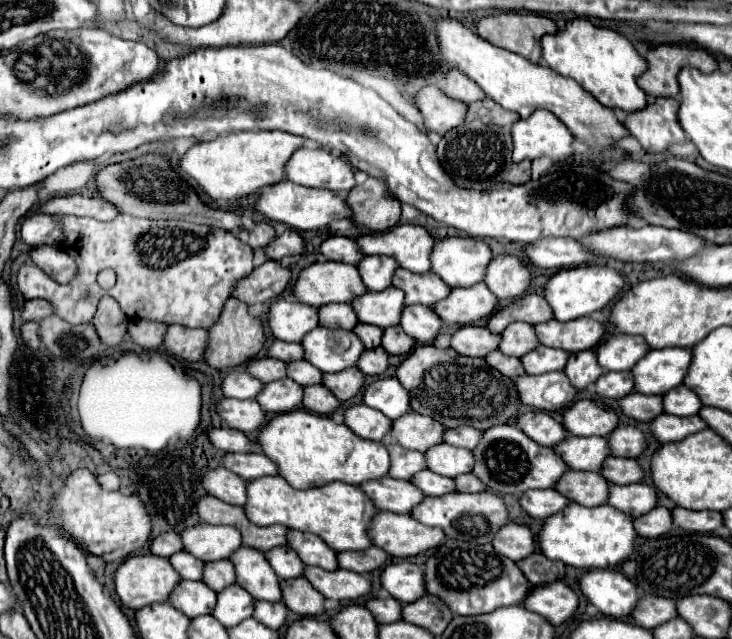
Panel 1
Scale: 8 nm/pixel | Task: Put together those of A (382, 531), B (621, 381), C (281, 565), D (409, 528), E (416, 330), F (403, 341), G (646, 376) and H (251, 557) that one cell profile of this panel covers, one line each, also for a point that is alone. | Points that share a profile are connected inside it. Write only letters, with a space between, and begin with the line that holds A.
A D
B
C
E
F
G
H

